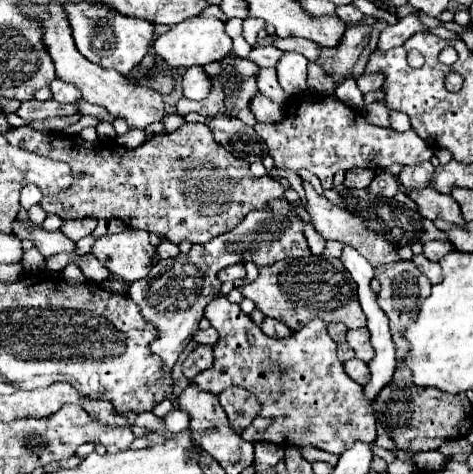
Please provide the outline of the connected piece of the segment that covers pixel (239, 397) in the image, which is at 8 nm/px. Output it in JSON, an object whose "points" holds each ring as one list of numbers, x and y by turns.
{"points":[[238,385,224,389,218,395,218,399,220,399,220,405,224,407,224,411,228,415,230,427,238,435,242,435,242,431,252,423,252,419,256,415,260,415,260,409,262,409,256,395,244,387,238,387]]}

